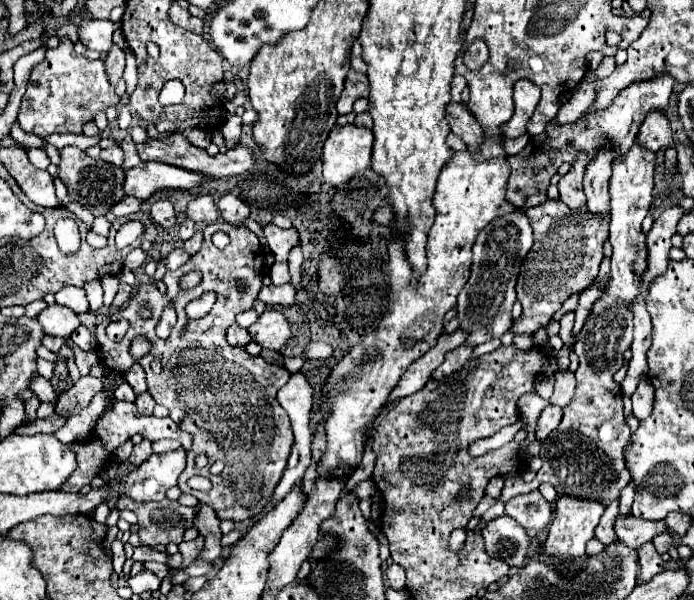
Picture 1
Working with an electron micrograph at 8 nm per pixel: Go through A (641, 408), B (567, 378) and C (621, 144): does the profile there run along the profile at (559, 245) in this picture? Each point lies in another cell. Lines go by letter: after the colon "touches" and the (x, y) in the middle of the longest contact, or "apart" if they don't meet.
A: apart
B: apart
C: touches (536, 205)

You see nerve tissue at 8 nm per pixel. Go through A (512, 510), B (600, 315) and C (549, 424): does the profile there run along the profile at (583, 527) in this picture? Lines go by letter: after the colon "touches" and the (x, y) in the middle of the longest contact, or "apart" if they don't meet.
A: touches (552, 515)
B: touches (583, 498)
C: apart

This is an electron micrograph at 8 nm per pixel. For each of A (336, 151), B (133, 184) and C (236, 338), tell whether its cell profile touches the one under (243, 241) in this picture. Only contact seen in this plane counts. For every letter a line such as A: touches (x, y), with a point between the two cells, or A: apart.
A: apart
B: apart
C: touches (227, 340)

